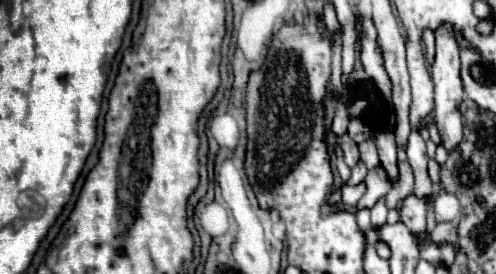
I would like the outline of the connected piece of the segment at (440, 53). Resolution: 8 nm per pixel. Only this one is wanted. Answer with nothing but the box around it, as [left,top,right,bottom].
[431,24,465,152]

